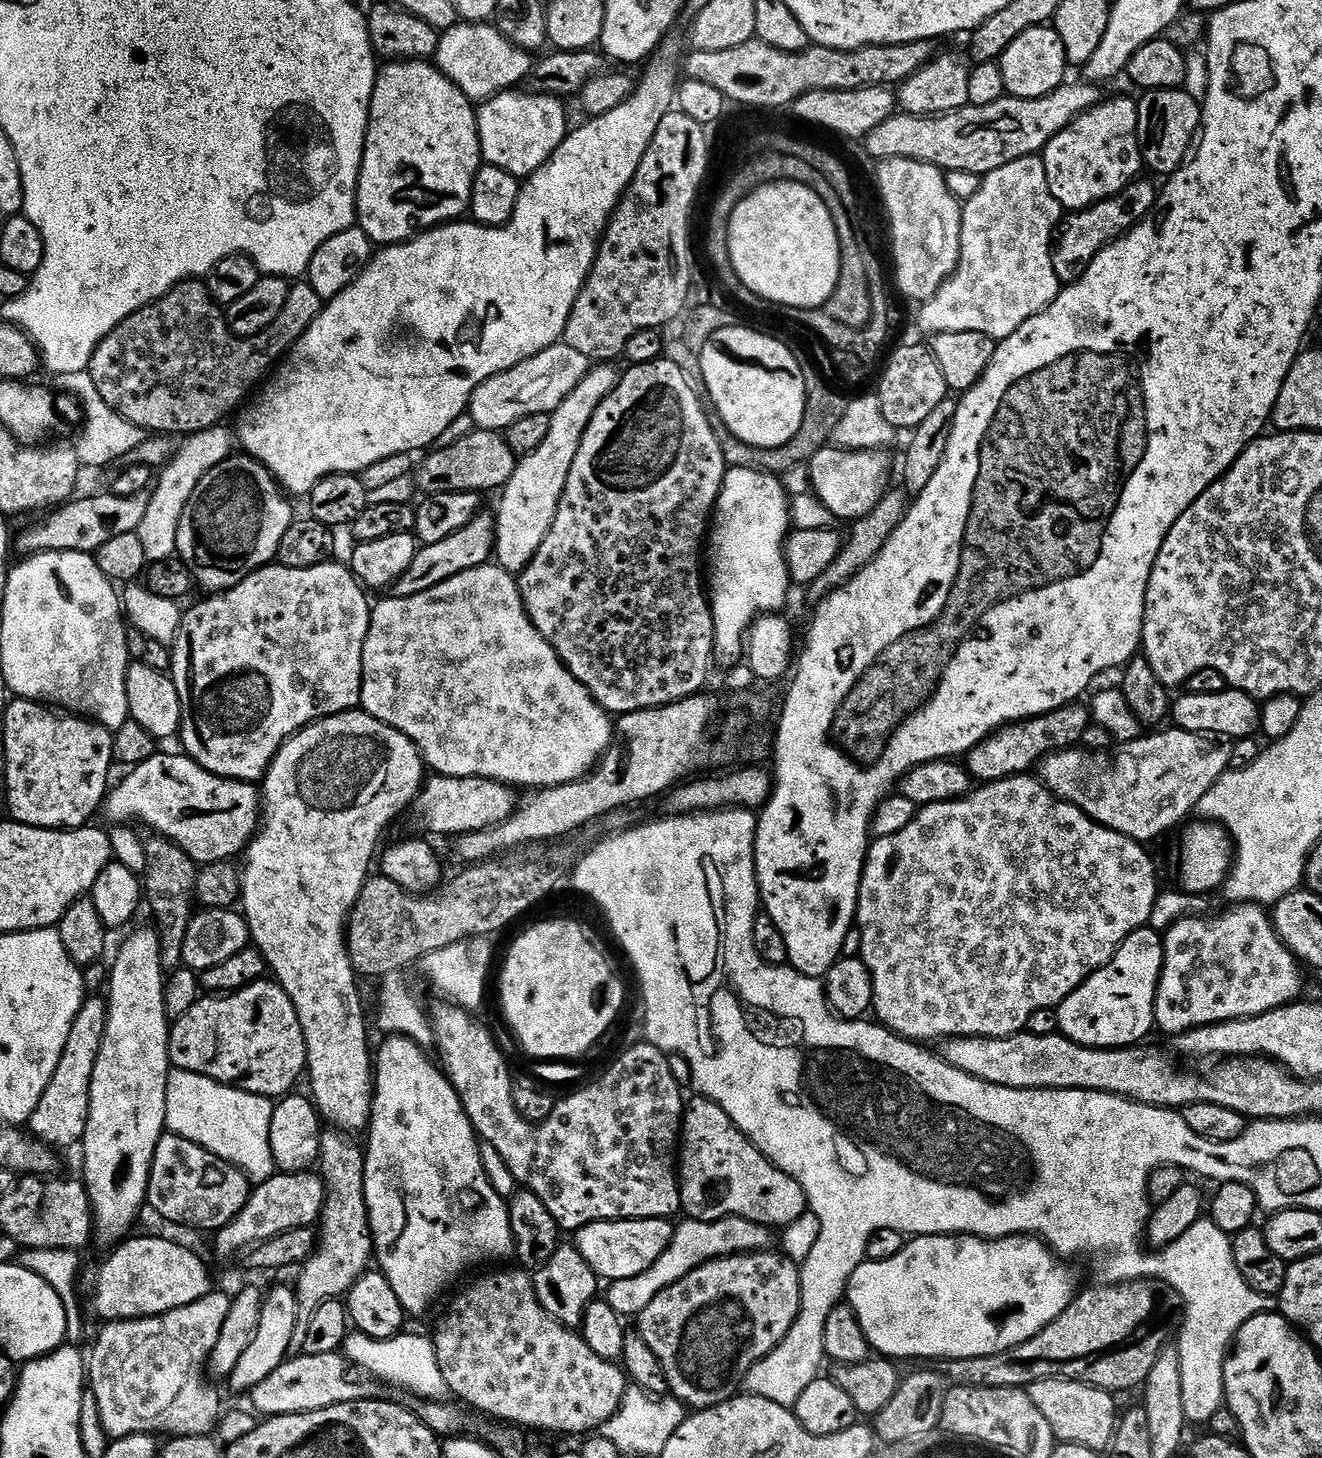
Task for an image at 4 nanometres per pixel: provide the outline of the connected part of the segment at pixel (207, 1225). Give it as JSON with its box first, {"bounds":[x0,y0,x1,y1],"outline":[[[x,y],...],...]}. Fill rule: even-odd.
{"bounds":[146,1136,249,1234],"outline":[[[161,1136],[152,1159],[146,1204],[162,1219],[181,1224],[184,1228],[216,1234],[243,1210],[249,1193],[248,1177],[233,1164],[220,1160],[202,1146],[183,1140],[181,1136]]]}

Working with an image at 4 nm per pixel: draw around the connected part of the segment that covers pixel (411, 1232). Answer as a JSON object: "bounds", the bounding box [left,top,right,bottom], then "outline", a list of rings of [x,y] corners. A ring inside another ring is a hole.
{"bounds":[364,1035,515,1301],"outline":[[[389,1035],[385,1044],[374,1052],[374,1091],[372,1094],[372,1119],[366,1129],[368,1146],[364,1152],[365,1160],[365,1202],[368,1207],[369,1230],[372,1233],[374,1260],[378,1271],[390,1282],[390,1290],[397,1296],[433,1296],[436,1301],[443,1297],[443,1292],[475,1264],[488,1264],[491,1260],[512,1260],[515,1257],[515,1242],[511,1236],[510,1218],[506,1200],[494,1192],[488,1181],[483,1160],[480,1157],[481,1143],[478,1141],[474,1126],[443,1071],[428,1062],[425,1052],[413,1040],[400,1035]]]}

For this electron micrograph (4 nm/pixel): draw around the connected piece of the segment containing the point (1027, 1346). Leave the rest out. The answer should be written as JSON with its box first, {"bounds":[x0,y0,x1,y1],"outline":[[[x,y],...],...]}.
{"bounds":[931,1277,1183,1394],"outline":[[[1156,1277],[1129,1280],[1117,1284],[1097,1285],[1098,1288],[1084,1289],[1077,1293],[1070,1306],[1034,1338],[1020,1343],[1010,1350],[982,1358],[936,1360],[931,1363],[931,1371],[943,1376],[955,1387],[974,1388],[1027,1388],[1036,1381],[1059,1378],[1078,1381],[1104,1389],[1113,1394],[1139,1389],[1147,1380],[1162,1349],[1171,1341],[1175,1333],[1172,1320],[1181,1311],[1183,1304],[1176,1290]]]}

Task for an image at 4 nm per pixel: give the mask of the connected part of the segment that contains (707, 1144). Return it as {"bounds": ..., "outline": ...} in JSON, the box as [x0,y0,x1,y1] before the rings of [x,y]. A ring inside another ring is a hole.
{"bounds":[678,1094,809,1230],"outline":[[[699,1094],[693,1097],[685,1103],[678,1137],[680,1206],[687,1219],[714,1222],[737,1216],[783,1230],[809,1211],[802,1186],[773,1166],[734,1126],[722,1106]]]}

